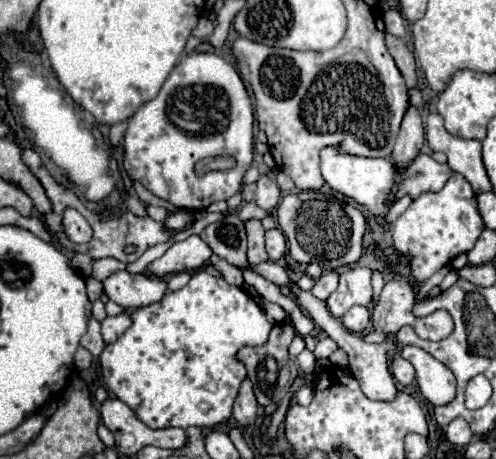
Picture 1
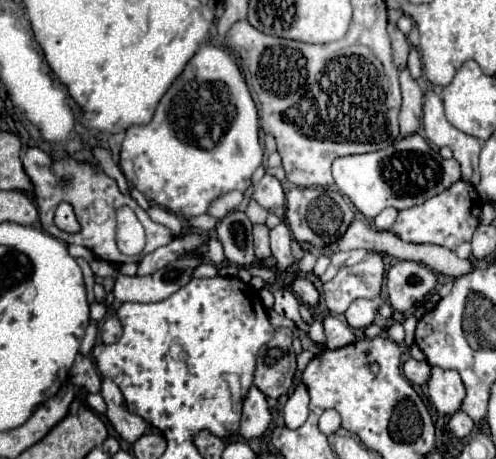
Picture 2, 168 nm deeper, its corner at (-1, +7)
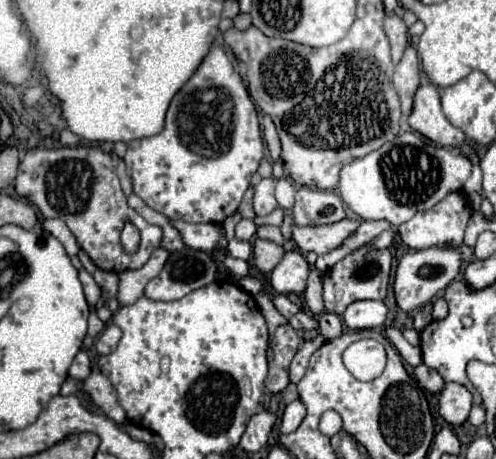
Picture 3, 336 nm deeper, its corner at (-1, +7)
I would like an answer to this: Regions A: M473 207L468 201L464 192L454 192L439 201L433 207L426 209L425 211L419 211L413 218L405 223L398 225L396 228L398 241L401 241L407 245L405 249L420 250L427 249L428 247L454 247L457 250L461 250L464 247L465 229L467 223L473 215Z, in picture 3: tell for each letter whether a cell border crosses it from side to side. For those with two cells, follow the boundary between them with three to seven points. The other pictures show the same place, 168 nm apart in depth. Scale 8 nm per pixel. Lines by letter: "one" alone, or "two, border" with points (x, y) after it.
A: one

